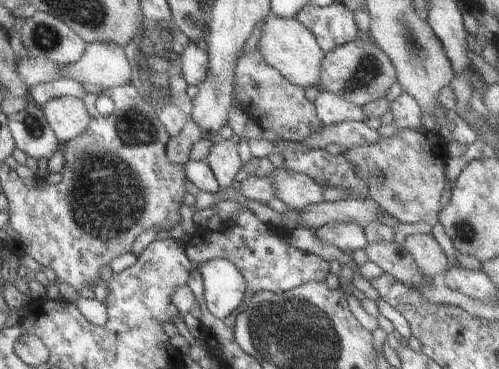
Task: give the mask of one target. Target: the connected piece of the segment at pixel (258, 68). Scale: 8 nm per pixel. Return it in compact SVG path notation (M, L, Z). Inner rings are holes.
M257 44L250 51L238 51L238 59L232 73L232 103L237 104L246 119L250 119L262 131L272 131L284 142L300 143L312 131L322 127L316 118L313 103L306 100L303 89L292 85L276 69L266 65Z

